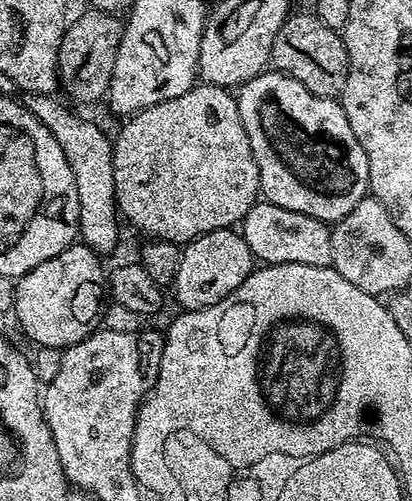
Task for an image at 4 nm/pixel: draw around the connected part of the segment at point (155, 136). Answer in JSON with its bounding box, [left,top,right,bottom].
[114,82,260,246]

